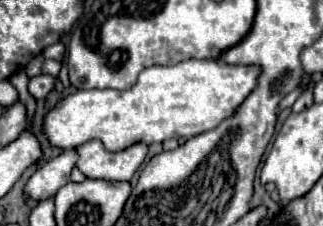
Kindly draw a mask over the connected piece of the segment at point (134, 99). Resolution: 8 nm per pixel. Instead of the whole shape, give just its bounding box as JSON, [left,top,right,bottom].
[43,60,259,152]

